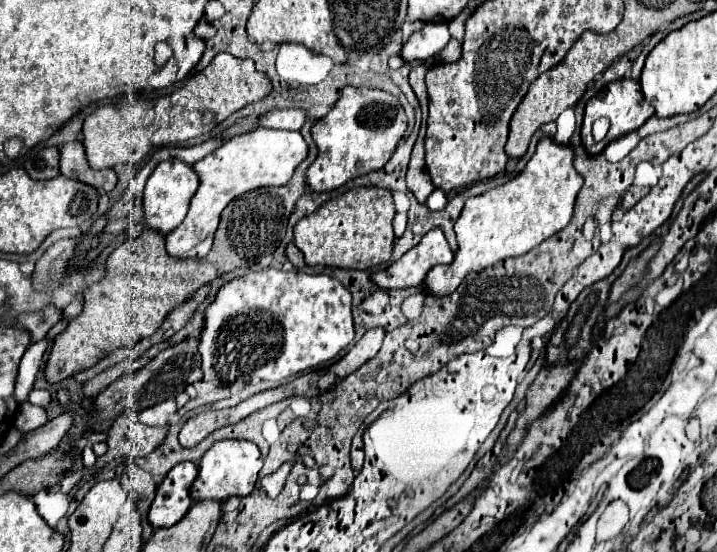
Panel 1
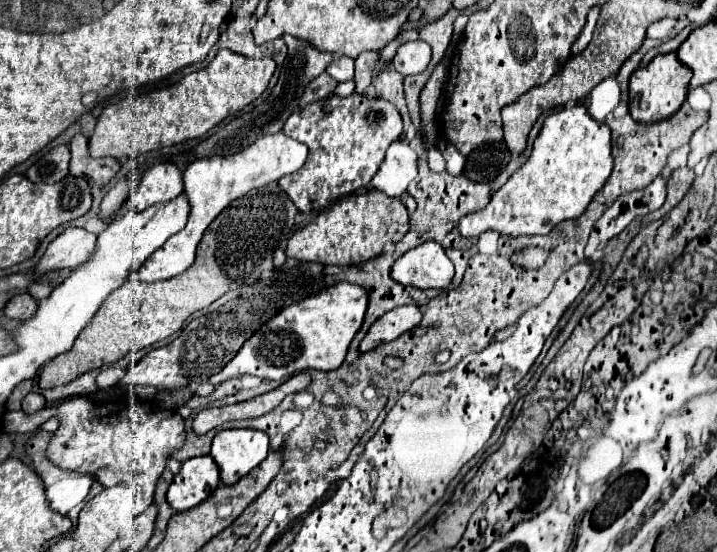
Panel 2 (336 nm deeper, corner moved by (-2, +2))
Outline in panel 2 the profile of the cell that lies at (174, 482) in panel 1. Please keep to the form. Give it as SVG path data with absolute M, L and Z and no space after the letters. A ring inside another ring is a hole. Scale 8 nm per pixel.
M199 455L183 461L181 471L175 475L167 501L175 511L187 511L205 501L219 485L219 467L211 455Z

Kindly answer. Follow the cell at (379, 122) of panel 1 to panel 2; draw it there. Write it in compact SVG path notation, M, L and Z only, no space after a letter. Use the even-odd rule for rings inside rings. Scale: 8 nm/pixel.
M353 93L349 97L331 95L307 103L287 119L283 133L305 143L309 157L303 169L281 177L277 183L301 213L309 213L335 199L363 191L377 173L385 149L403 133L403 123L399 111L389 101Z

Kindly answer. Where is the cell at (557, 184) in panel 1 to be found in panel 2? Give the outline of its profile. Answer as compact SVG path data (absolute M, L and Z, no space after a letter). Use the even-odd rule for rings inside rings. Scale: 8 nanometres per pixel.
M585 105L565 107L545 117L527 163L491 197L485 209L461 217L459 229L465 237L477 237L489 229L513 237L547 235L561 221L579 217L611 171L611 129L595 121Z

